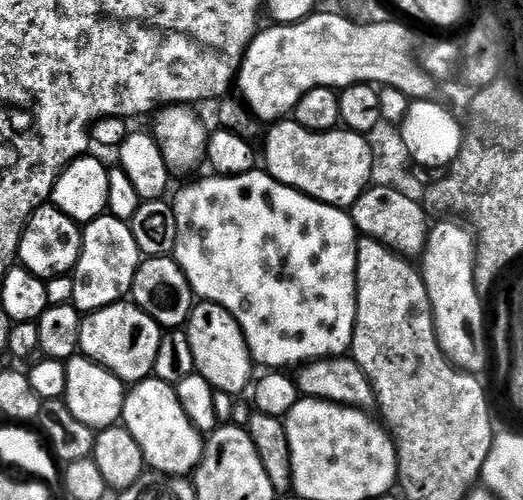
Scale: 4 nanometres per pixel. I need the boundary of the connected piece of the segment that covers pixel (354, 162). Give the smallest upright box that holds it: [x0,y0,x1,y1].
[263,118,372,209]

